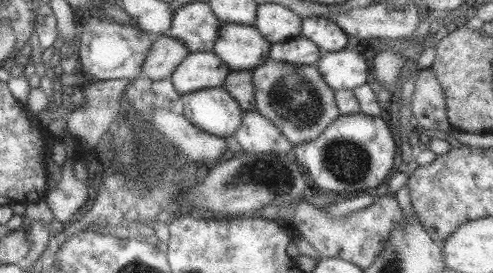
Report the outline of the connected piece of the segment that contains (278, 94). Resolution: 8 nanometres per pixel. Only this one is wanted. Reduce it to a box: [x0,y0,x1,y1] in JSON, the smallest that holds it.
[251,58,340,146]

